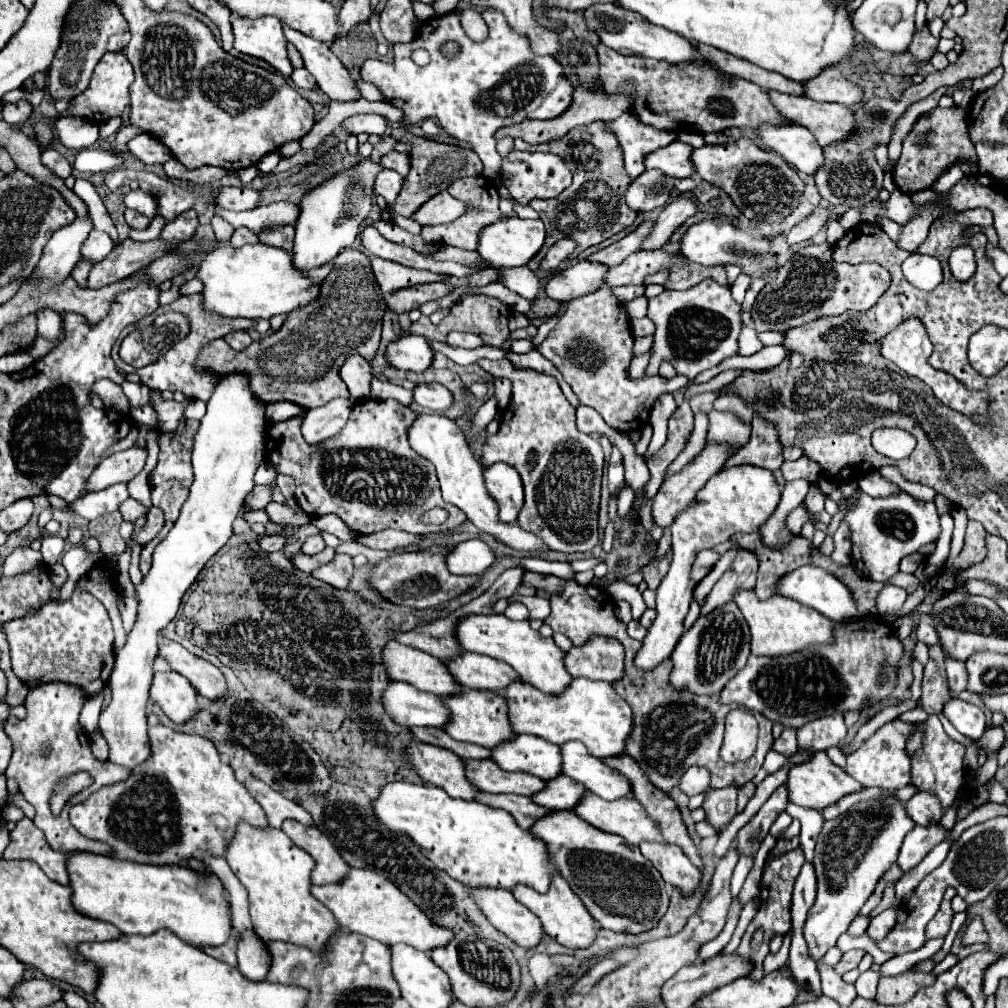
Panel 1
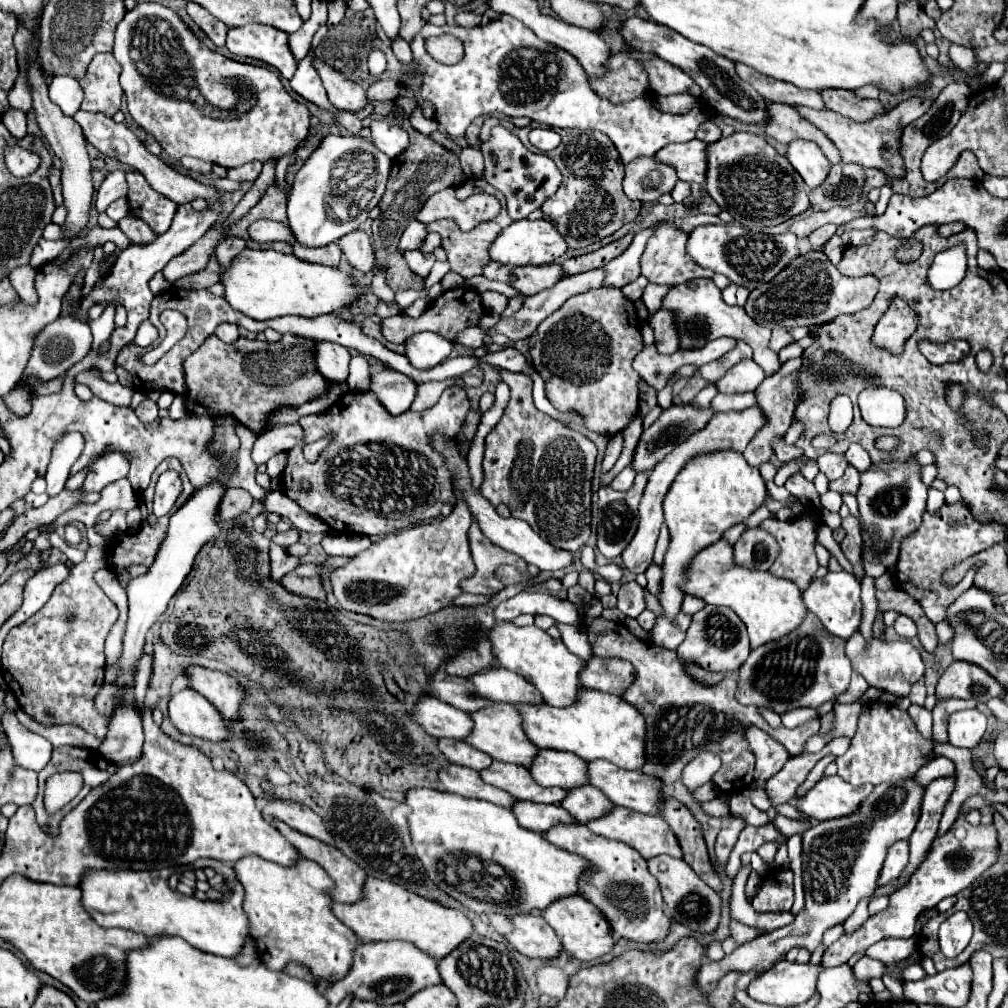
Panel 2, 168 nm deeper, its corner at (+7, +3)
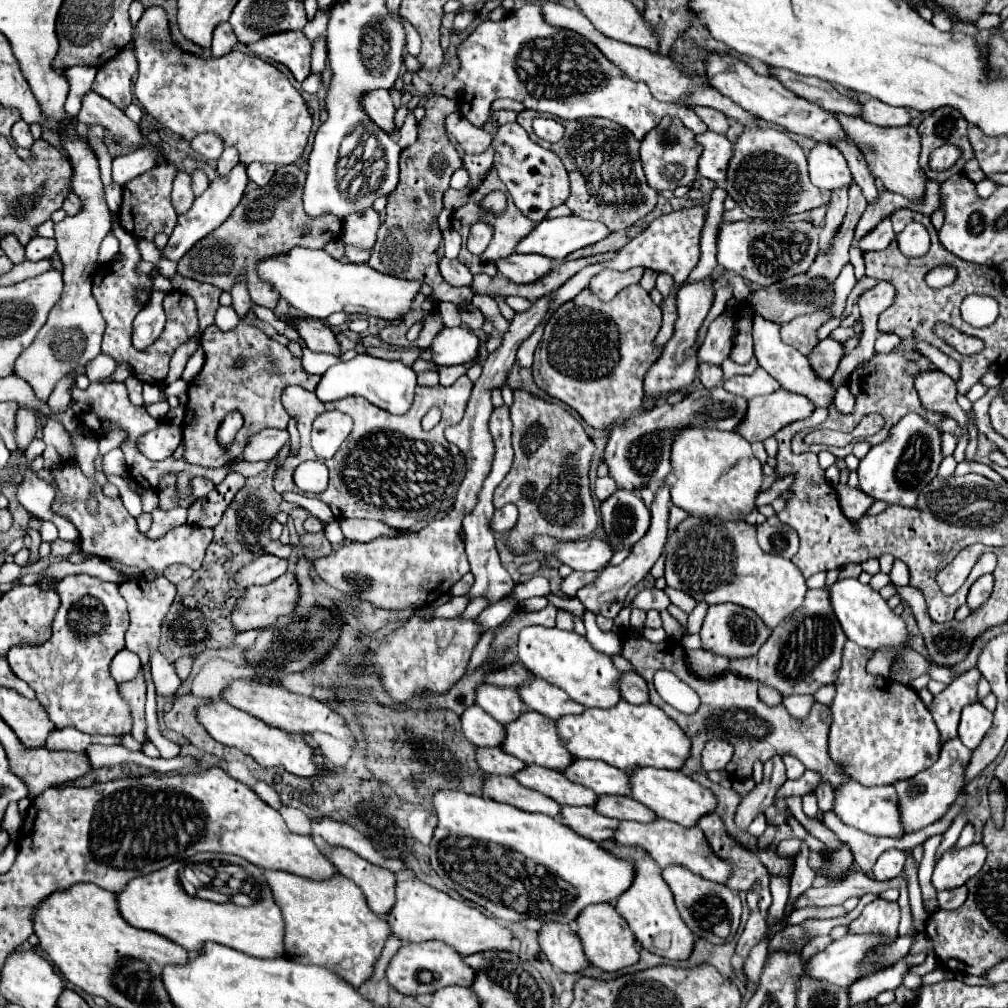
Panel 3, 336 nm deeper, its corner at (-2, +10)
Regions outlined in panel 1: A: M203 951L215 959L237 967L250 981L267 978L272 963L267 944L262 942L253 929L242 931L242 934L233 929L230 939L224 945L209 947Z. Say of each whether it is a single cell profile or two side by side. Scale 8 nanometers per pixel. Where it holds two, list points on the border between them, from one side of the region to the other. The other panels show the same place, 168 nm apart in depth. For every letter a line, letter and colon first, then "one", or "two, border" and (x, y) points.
A: two, border (239, 934), (235, 951), (237, 966)

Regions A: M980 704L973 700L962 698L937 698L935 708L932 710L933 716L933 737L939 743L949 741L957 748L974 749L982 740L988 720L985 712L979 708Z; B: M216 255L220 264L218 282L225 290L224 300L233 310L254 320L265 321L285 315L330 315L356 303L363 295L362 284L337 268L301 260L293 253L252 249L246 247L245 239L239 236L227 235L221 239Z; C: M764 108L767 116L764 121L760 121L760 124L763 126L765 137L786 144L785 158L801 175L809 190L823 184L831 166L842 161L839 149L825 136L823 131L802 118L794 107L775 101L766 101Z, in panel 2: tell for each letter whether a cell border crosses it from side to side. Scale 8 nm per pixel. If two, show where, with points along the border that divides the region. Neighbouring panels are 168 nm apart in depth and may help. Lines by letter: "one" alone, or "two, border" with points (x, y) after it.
A: two, border (978, 708), (955, 710), (947, 718), (948, 740)
B: two, border (245, 247), (227, 264), (220, 265)
C: two, border (787, 145), (795, 138), (810, 139), (816, 144), (831, 165)

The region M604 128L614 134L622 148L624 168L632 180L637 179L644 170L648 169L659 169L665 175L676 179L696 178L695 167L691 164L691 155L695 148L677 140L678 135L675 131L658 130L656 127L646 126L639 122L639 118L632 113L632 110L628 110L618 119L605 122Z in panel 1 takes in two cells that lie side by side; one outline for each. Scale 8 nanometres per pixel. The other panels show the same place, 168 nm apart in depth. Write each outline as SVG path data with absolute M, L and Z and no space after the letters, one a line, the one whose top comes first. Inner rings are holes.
M632 110L618 119L605 122L604 128L614 134L622 148L624 168L632 180L645 170L646 155L674 143L678 137L675 131L658 130L642 124Z
M680 140L674 141L670 145L646 155L645 170L659 169L665 175L676 179L696 178L695 167L691 164L694 149Z

